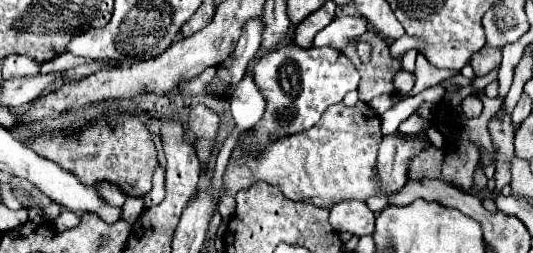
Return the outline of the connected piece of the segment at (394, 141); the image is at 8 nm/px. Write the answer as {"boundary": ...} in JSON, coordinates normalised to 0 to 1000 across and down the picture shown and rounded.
{"boundary":[[[794,518],[767,542],[756,542],[749,526],[719,542],[707,613],[707,700],[715,708],[719,763],[689,787],[689,810],[700,842],[715,842],[730,810],[726,763],[745,755],[764,723],[764,644],[801,573],[805,557]]]}

